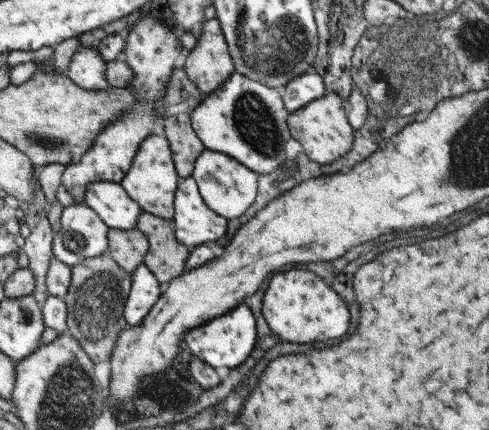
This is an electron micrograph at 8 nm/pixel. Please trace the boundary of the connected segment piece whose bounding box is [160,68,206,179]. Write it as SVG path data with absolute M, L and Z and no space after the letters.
M175 68L173 70L170 81L166 85L160 131L169 142L175 169L180 179L191 176L194 170L195 160L206 149L204 143L198 138L191 125L192 111L194 111L205 97L206 94L202 93L196 84L187 77L183 69Z

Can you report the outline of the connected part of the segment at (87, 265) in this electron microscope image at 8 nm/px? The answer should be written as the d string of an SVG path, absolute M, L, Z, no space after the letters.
M108 252L82 260L71 271L68 294L63 297L69 310L66 333L78 341L96 365L109 360L120 331L128 323L123 310L132 284L131 273L118 265Z

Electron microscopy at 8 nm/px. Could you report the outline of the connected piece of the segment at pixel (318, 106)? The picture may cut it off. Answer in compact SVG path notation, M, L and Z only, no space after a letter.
M334 92L326 93L306 104L306 106L288 115L288 128L292 138L295 138L304 149L310 160L318 164L330 164L346 155L354 142L354 129L347 118L346 102Z

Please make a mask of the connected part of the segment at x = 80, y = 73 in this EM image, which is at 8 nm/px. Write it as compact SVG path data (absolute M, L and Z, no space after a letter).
M80 46L71 58L66 76L84 90L106 90L106 88L111 87L105 76L106 68L106 60L100 58L98 46Z

